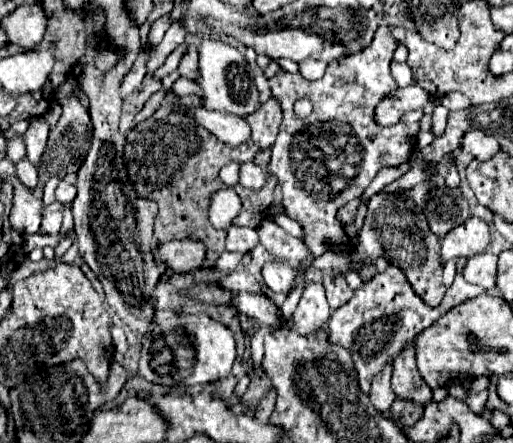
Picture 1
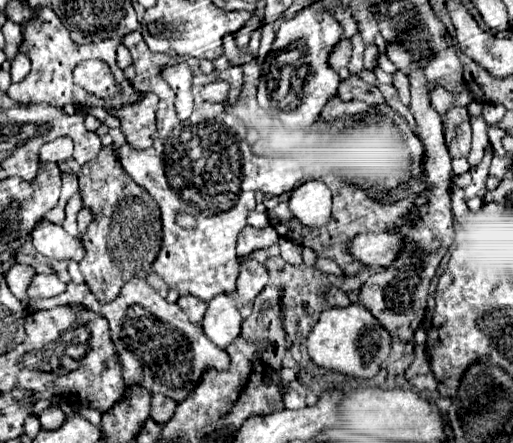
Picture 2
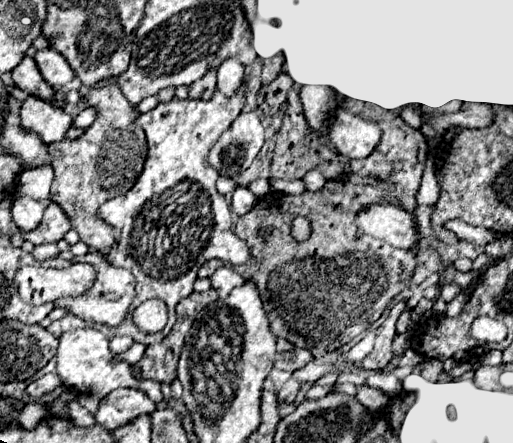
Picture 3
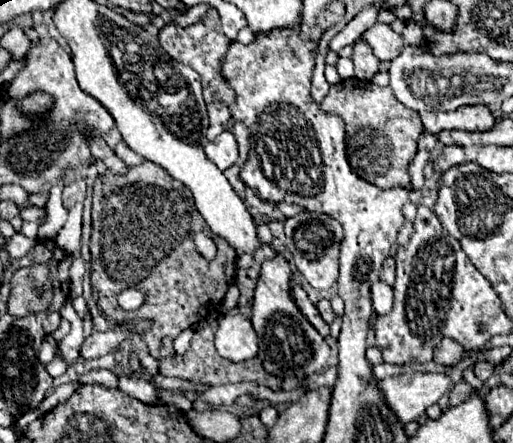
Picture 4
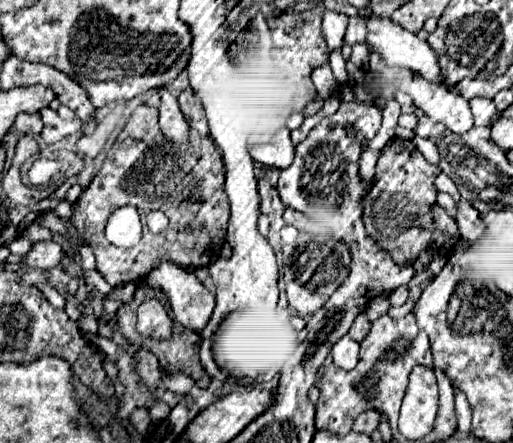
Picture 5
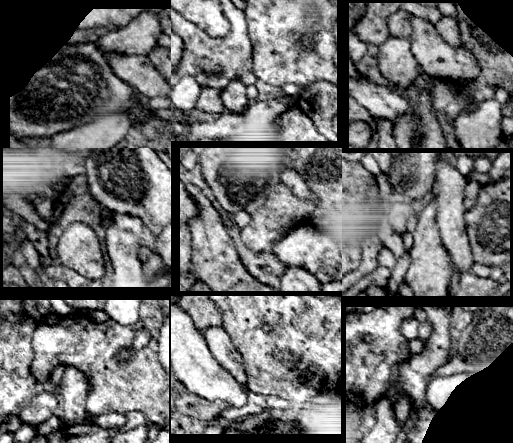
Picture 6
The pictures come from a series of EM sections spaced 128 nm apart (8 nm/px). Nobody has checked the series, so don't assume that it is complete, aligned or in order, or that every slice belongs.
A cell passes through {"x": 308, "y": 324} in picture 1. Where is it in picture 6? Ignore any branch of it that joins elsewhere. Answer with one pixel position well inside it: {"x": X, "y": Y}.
{"x": 184, "y": 92}

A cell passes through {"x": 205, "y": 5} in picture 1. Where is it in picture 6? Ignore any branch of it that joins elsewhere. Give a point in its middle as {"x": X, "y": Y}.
{"x": 450, "y": 184}

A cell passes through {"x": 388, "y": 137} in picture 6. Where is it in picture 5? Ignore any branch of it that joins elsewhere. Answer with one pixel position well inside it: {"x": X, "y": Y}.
{"x": 468, "y": 219}

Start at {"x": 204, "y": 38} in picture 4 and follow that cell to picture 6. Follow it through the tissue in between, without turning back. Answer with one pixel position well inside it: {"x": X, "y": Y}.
{"x": 291, "y": 357}

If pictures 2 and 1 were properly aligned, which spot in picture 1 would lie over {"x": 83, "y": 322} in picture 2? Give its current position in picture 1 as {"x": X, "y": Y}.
{"x": 453, "y": 313}

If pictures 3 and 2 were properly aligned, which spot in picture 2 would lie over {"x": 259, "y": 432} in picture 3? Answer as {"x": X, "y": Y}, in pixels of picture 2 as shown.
{"x": 355, "y": 9}

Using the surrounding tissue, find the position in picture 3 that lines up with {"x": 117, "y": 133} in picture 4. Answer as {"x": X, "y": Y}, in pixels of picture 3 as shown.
{"x": 273, "y": 370}

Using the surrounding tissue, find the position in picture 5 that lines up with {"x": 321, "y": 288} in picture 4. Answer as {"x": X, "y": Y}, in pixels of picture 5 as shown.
{"x": 291, "y": 310}

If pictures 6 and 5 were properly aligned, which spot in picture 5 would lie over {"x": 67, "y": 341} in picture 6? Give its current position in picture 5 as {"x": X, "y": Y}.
{"x": 95, "y": 279}

